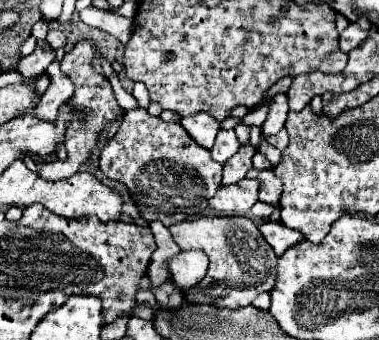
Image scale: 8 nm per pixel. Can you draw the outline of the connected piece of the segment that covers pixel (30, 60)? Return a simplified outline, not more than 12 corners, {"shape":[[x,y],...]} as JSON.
{"shape":[[36,48],[16,70],[24,77],[39,77],[54,60],[50,50]]}

